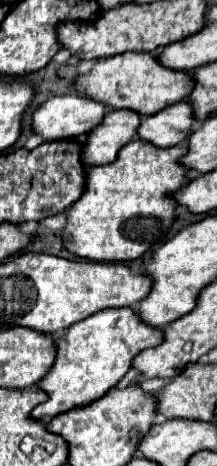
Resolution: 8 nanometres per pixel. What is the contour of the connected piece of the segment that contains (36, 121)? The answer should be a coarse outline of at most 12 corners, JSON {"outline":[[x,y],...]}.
{"outline":[[52,97],[32,115],[44,141],[88,135],[108,107]]}

